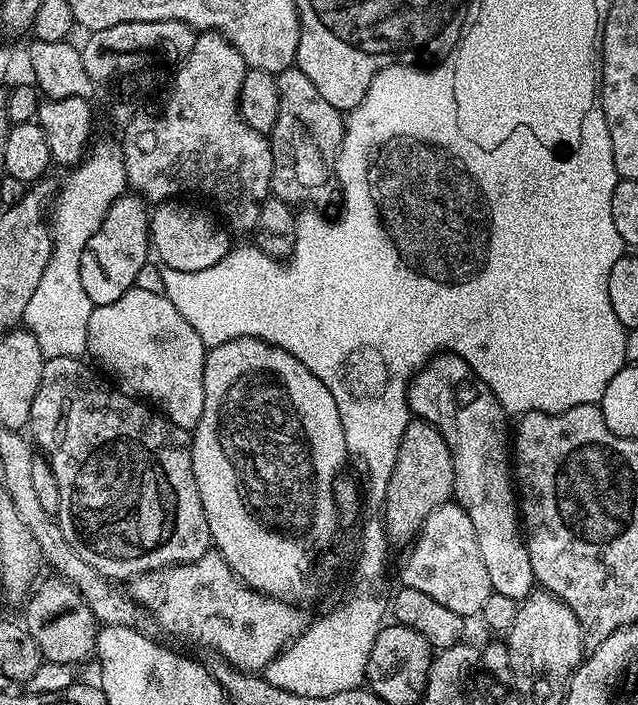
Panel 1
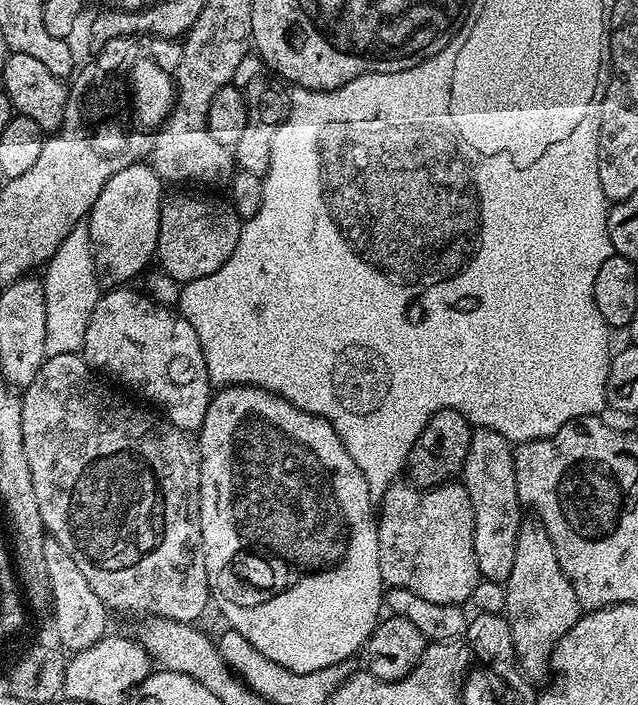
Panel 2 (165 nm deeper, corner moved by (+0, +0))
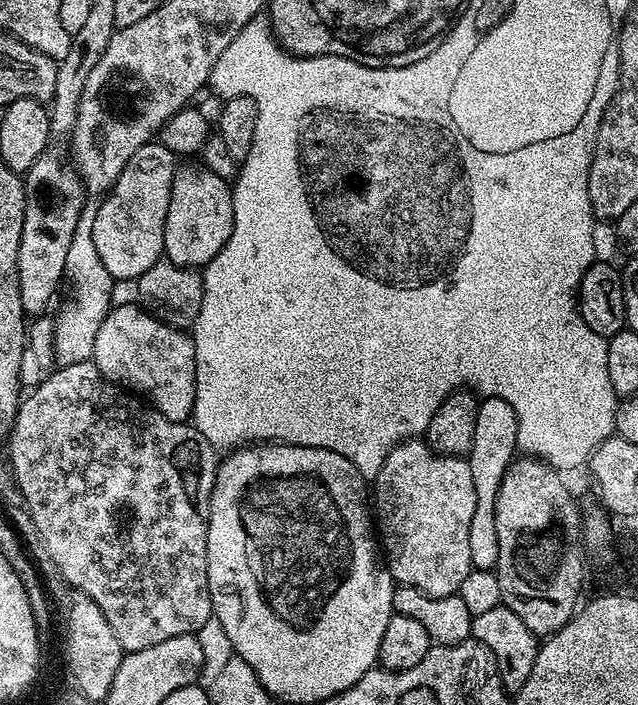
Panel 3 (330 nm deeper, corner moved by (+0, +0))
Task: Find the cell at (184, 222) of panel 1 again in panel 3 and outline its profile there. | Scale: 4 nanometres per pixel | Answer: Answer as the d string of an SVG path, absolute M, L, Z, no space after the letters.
M184 162L174 174L174 182L170 190L170 206L166 210L166 226L164 227L164 256L172 264L183 268L203 269L226 246L230 234L234 230L234 202L229 181L224 180L214 170L205 168L200 162Z

